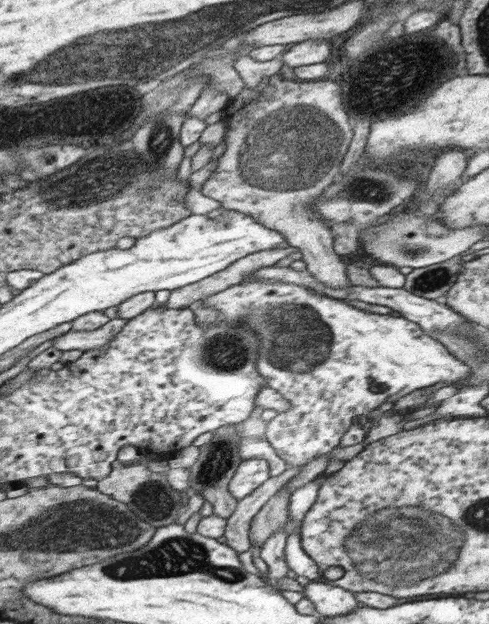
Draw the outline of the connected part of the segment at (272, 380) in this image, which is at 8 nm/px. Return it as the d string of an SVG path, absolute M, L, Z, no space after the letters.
M242 282L235 285L231 289L222 291L215 291L212 297L206 297L203 300L206 307L217 309L220 311L220 318L223 321L231 321L231 323L247 323L250 331L256 334L258 338L258 357L256 365L258 366L259 374L266 380L269 388L275 389L281 396L290 402L290 409L283 412L278 412L276 417L268 422L266 431L266 441L275 449L278 457L284 459L290 466L303 466L311 461L317 459L321 455L327 455L336 447L339 447L339 443L342 437L352 425L354 417L360 417L360 415L367 415L370 420L376 416L376 407L382 405L385 401L395 402L397 399L412 393L418 389L423 389L436 385L440 381L444 381L447 384L456 385L459 388L462 384L467 383L470 375L470 367L463 361L458 360L450 351L437 339L433 339L429 334L424 331L416 322L408 321L408 318L395 314L380 315L376 313L360 310L356 307L346 305L344 301L339 301L338 298L330 298L322 295L314 295L296 284L287 283L274 283L270 282Z

